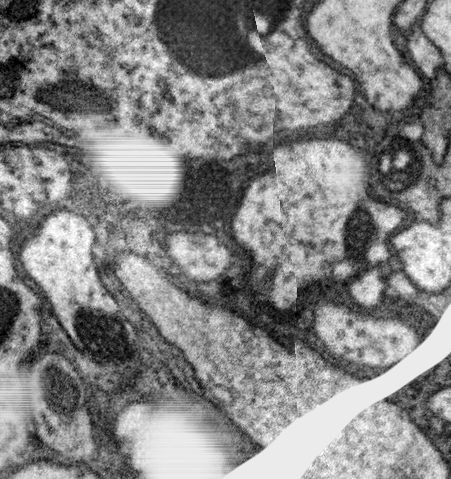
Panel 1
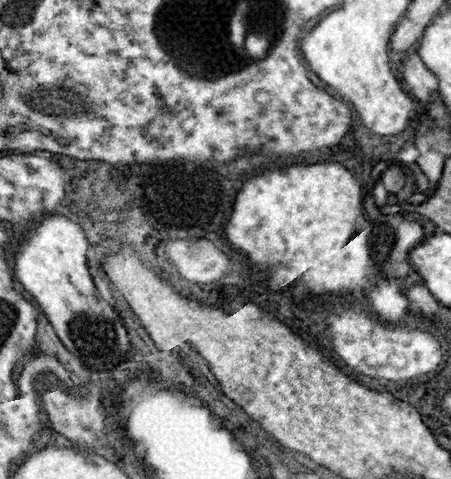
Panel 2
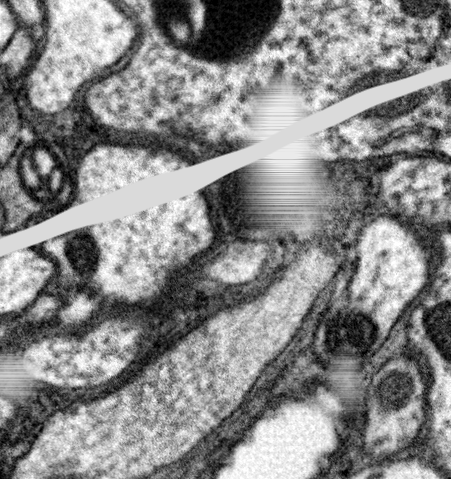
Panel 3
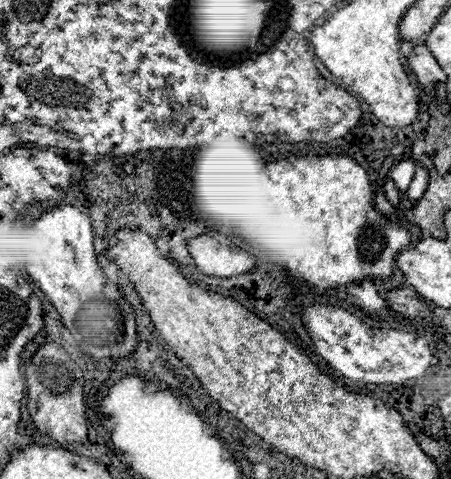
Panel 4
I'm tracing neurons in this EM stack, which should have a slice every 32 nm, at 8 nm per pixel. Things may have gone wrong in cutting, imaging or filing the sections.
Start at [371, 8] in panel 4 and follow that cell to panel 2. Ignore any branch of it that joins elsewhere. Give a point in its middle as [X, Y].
[349, 50]

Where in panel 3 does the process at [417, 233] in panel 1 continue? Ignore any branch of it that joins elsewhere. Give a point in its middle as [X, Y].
[10, 278]

